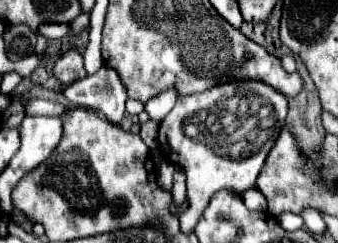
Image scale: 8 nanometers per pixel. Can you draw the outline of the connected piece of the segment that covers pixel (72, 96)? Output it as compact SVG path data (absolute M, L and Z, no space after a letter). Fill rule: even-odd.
M102 66L96 74L70 84L64 90L64 96L70 100L72 106L98 110L110 124L122 124L124 102L128 94L118 74L108 66Z

